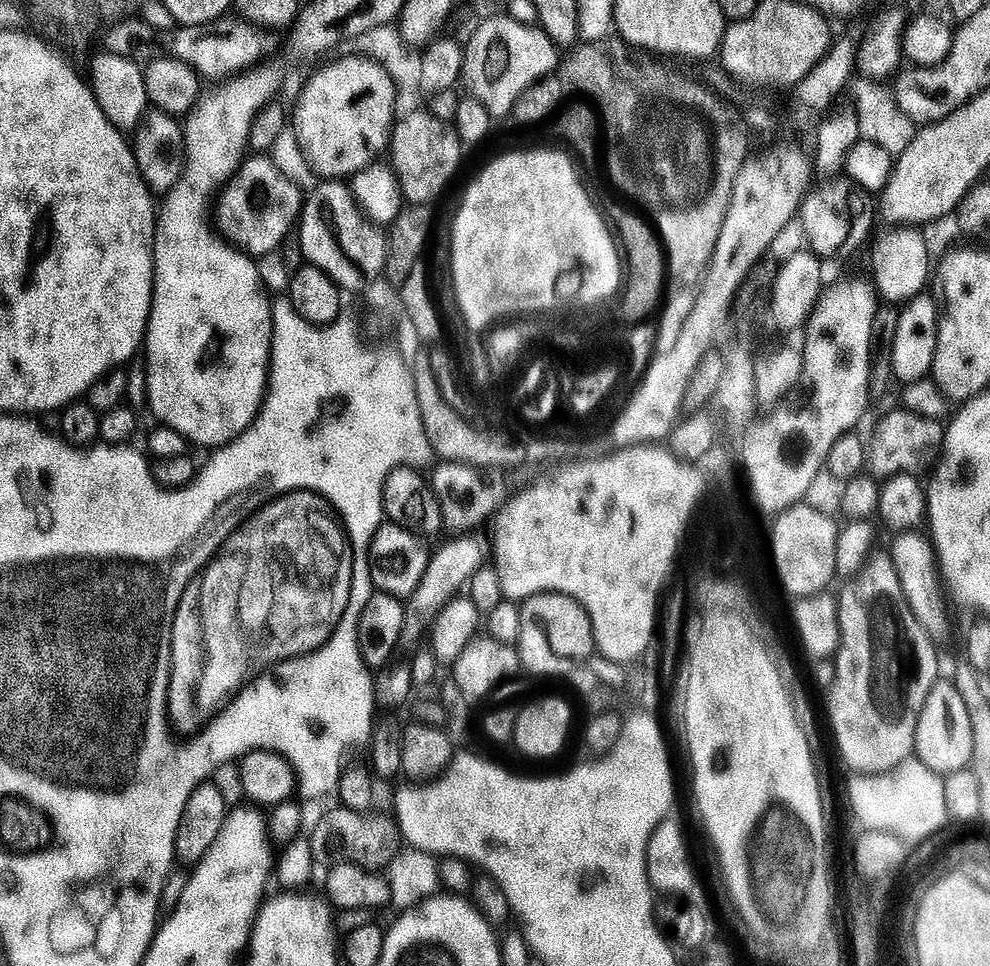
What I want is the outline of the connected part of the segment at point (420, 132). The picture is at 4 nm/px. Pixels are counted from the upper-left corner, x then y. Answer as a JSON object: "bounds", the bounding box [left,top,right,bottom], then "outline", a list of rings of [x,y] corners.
{"bounds":[390,110,462,206],"outline":[[[427,110],[412,112],[405,120],[397,119],[390,137],[390,167],[400,181],[403,199],[412,206],[428,206],[438,199],[460,168],[460,148],[462,141],[455,127],[438,122]]]}

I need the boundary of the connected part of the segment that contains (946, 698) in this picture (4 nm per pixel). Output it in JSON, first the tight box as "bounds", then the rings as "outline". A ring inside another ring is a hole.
{"bounds":[915,679,974,774],"outline":[[[937,679],[926,698],[916,731],[915,755],[930,770],[941,774],[963,772],[973,763],[974,730],[971,728],[970,711],[951,679]]]}

